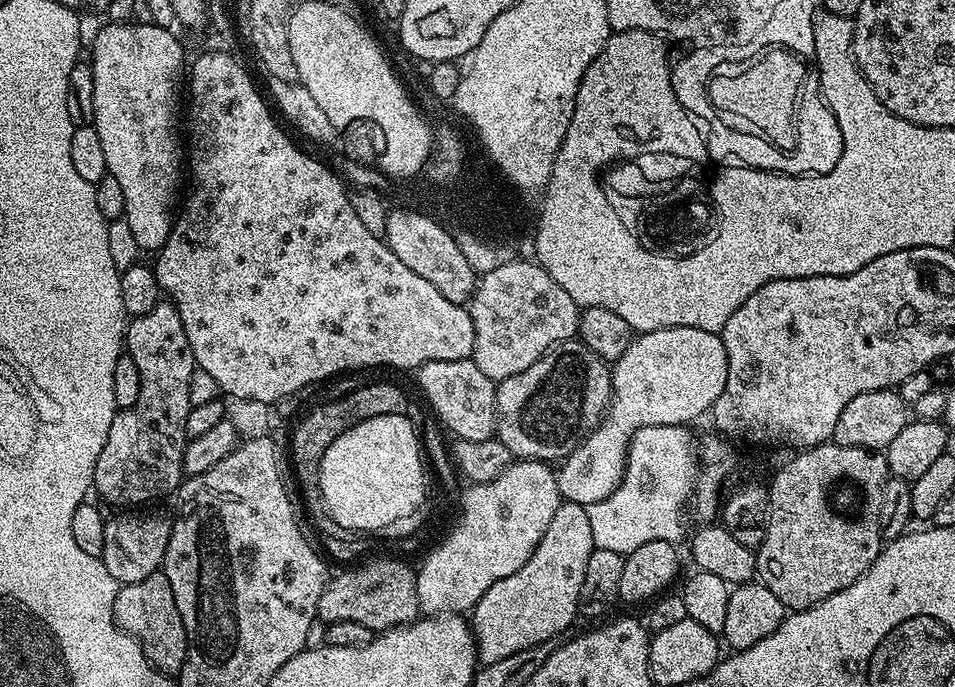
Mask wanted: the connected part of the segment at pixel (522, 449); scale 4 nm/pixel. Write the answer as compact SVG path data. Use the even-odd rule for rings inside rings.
M579 339L561 340L534 366L496 385L496 435L513 457L560 462L599 426L612 403L609 365Z

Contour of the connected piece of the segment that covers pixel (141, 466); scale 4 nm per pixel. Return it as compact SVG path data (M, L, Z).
M162 302L150 314L127 321L126 355L138 366L142 390L138 390L138 402L132 408L119 409L114 422L110 422L106 446L102 446L94 466L92 488L108 504L144 506L147 500L171 497L179 489L184 445L190 439L186 434L186 418L192 409L190 374L197 367L175 304Z

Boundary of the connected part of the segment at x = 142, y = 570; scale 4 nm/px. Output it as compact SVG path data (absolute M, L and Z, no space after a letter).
M128 510L125 516L116 516L105 519L104 533L102 534L102 554L100 561L110 570L117 585L123 586L142 582L150 574L161 571L166 554L166 546L170 542L172 520L169 517L159 516L148 510Z

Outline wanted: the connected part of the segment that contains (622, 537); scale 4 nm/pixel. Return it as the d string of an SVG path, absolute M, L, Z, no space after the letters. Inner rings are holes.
M679 424L666 426L642 426L632 436L628 444L628 457L624 462L624 476L612 494L602 498L602 502L587 505L590 514L590 534L594 534L596 547L614 550L625 557L629 552L646 546L646 542L665 540L679 545L684 536L683 508L689 507L692 493L696 491L698 475L698 444L692 441L687 427Z

